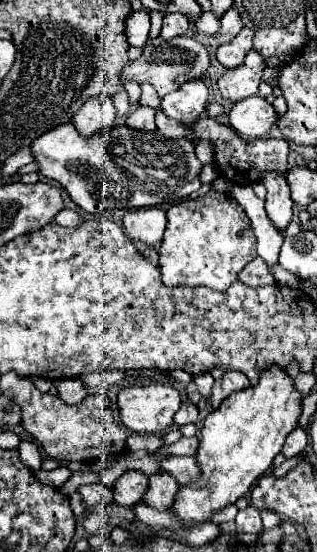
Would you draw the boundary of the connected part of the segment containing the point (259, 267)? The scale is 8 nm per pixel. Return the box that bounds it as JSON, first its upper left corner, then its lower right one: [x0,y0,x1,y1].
[238,257,276,287]

